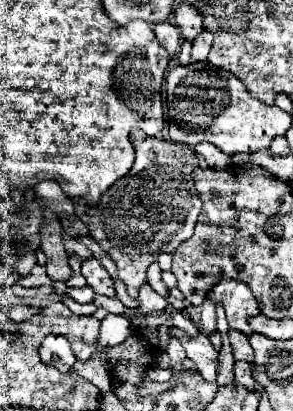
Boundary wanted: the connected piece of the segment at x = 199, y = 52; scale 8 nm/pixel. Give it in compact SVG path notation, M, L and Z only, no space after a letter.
M202 30L192 42L192 60L204 62L210 52L210 46L212 46L212 34L208 30Z

